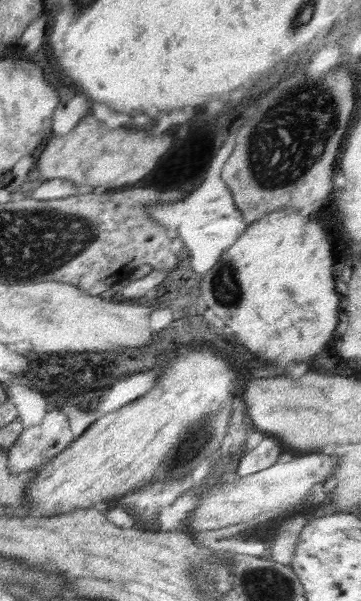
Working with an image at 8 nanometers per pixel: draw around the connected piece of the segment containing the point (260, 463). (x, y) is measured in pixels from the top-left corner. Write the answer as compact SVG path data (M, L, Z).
M260 436L241 455L236 473L241 477L266 470L276 464L276 458L284 449L282 440L277 436Z

